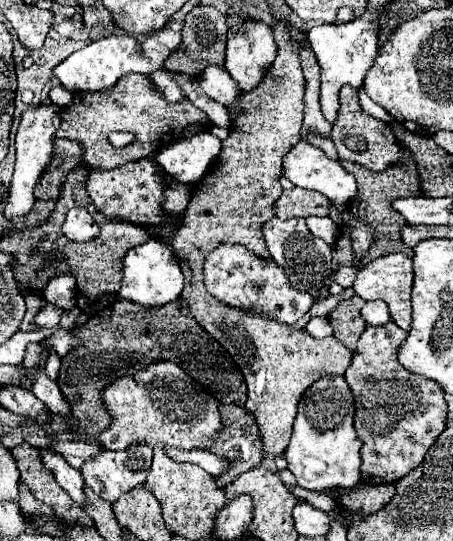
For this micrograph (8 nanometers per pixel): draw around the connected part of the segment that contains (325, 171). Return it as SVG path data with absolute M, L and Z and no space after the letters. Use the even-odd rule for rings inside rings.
M301 141L285 155L285 159L283 159L283 175L285 175L291 183L295 183L297 187L319 191L319 193L327 195L333 203L339 203L339 205L347 203L347 201L353 199L353 195L357 193L357 183L355 183L355 179L339 165L339 161L327 159L327 155L325 155L319 147L301 145Z

